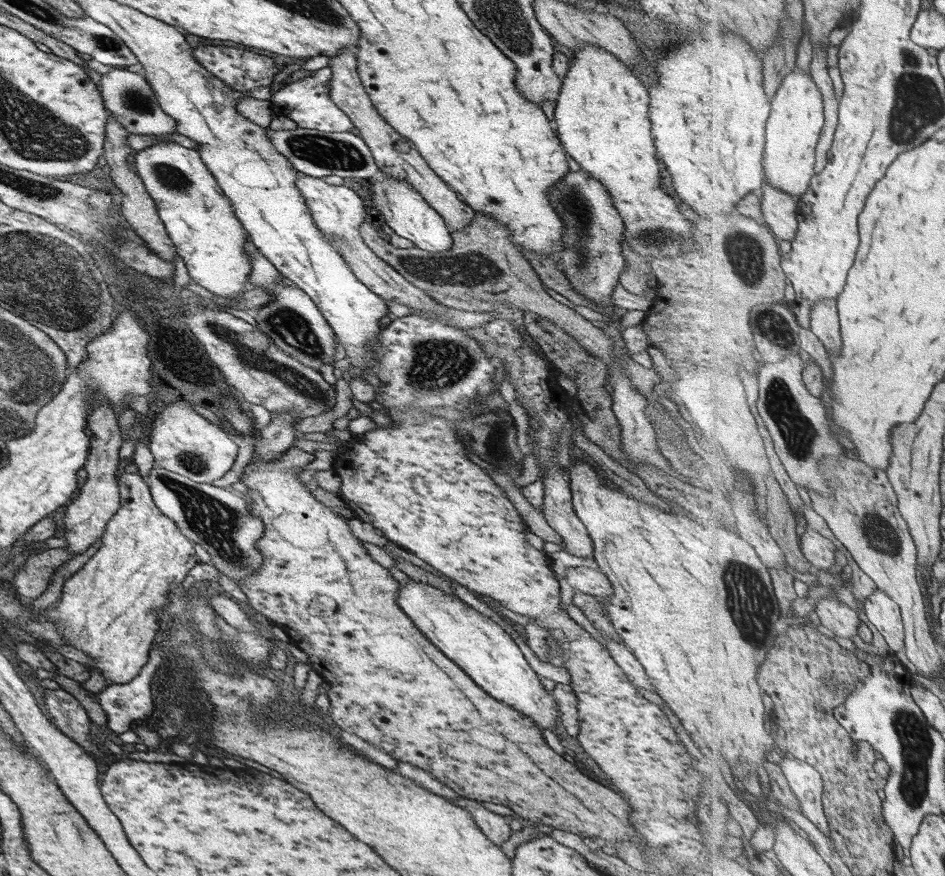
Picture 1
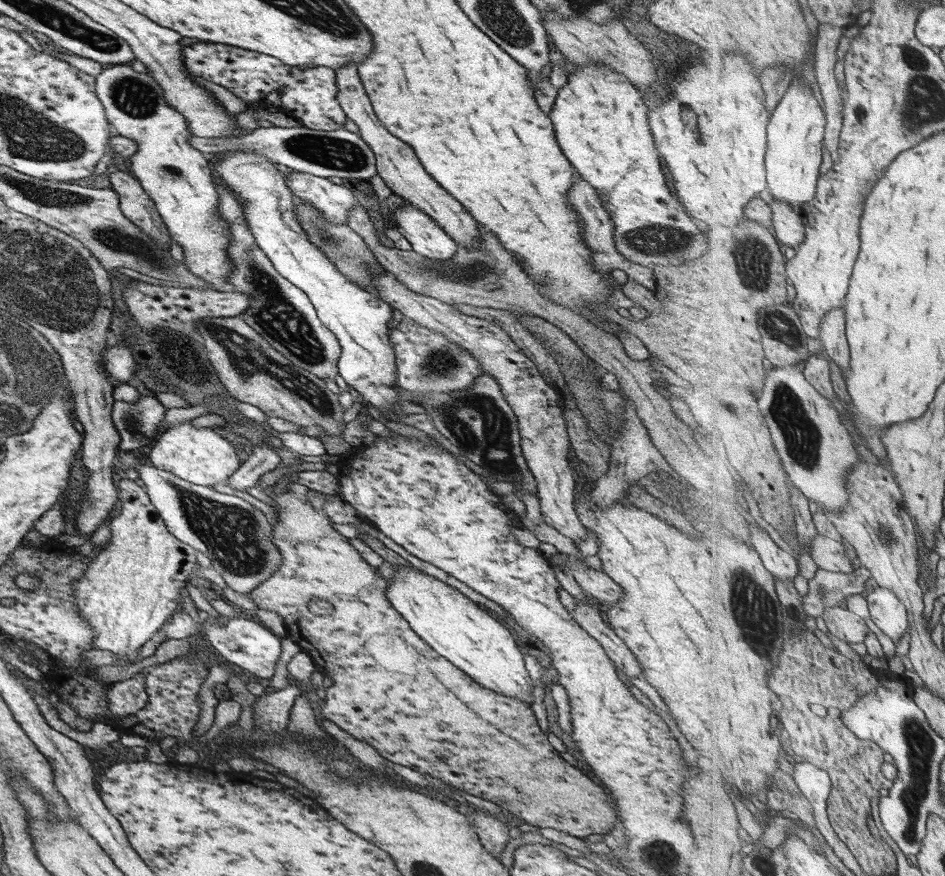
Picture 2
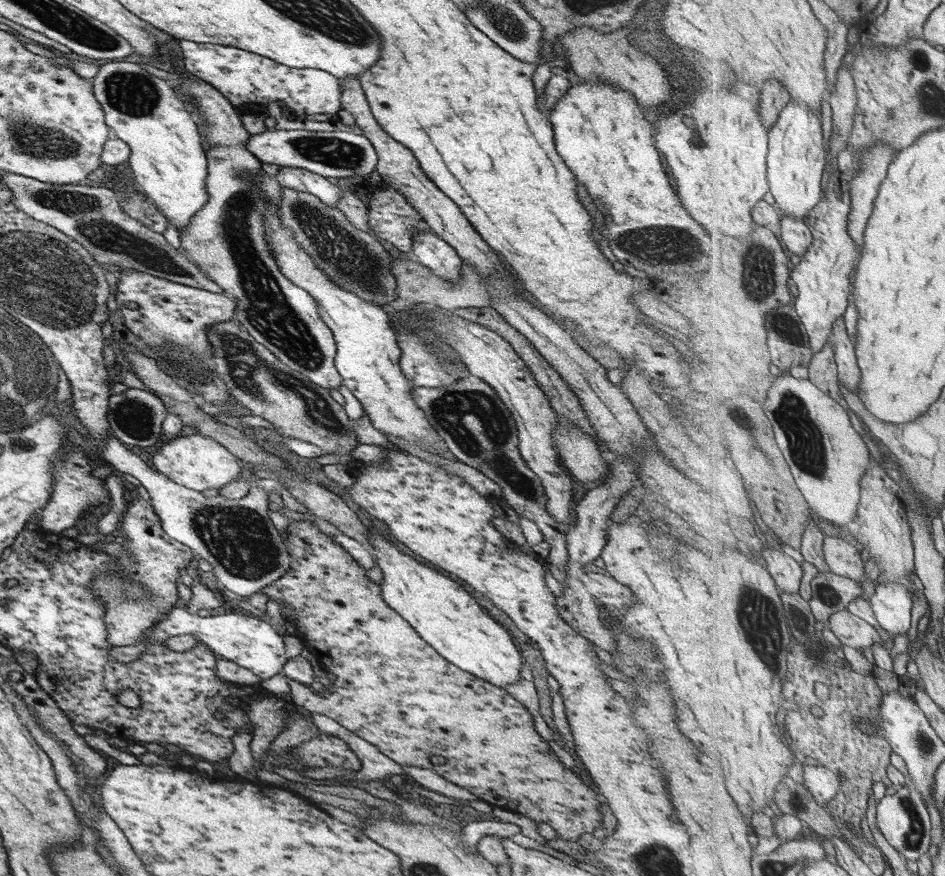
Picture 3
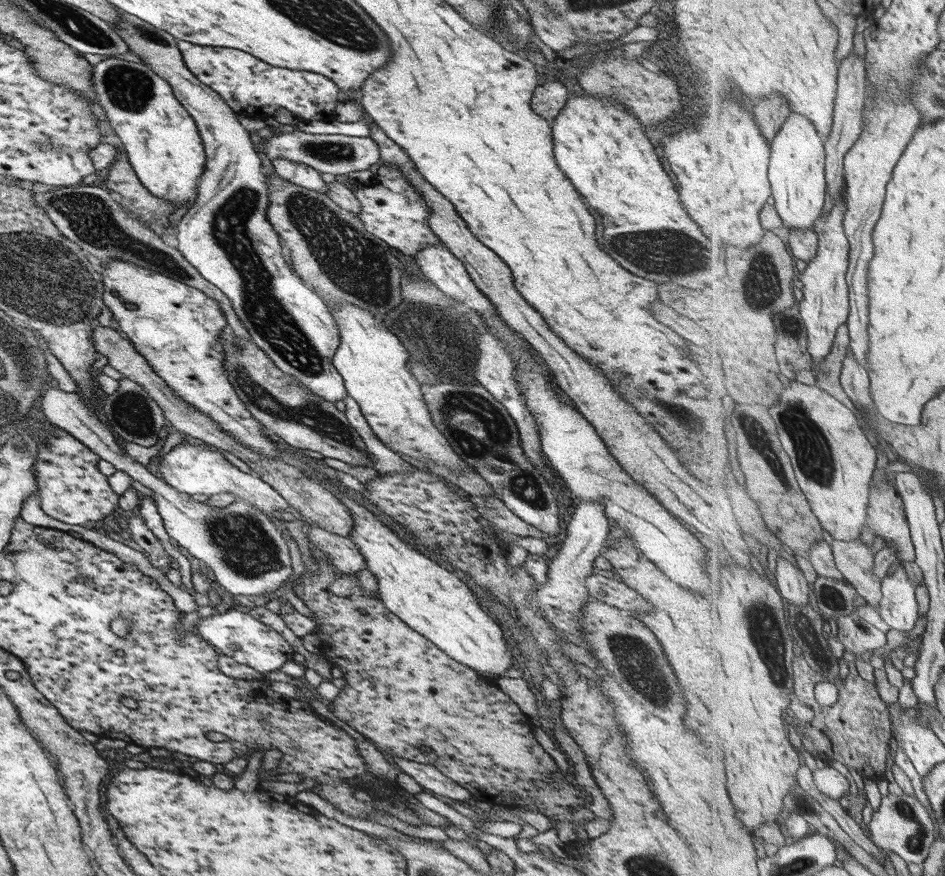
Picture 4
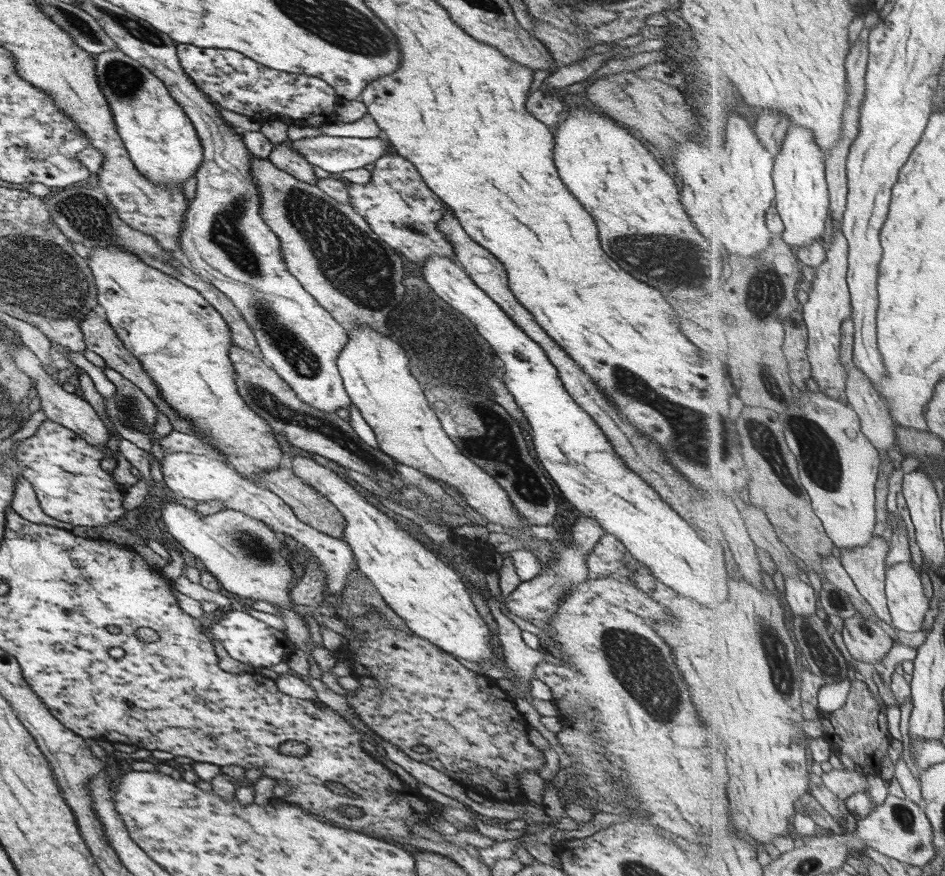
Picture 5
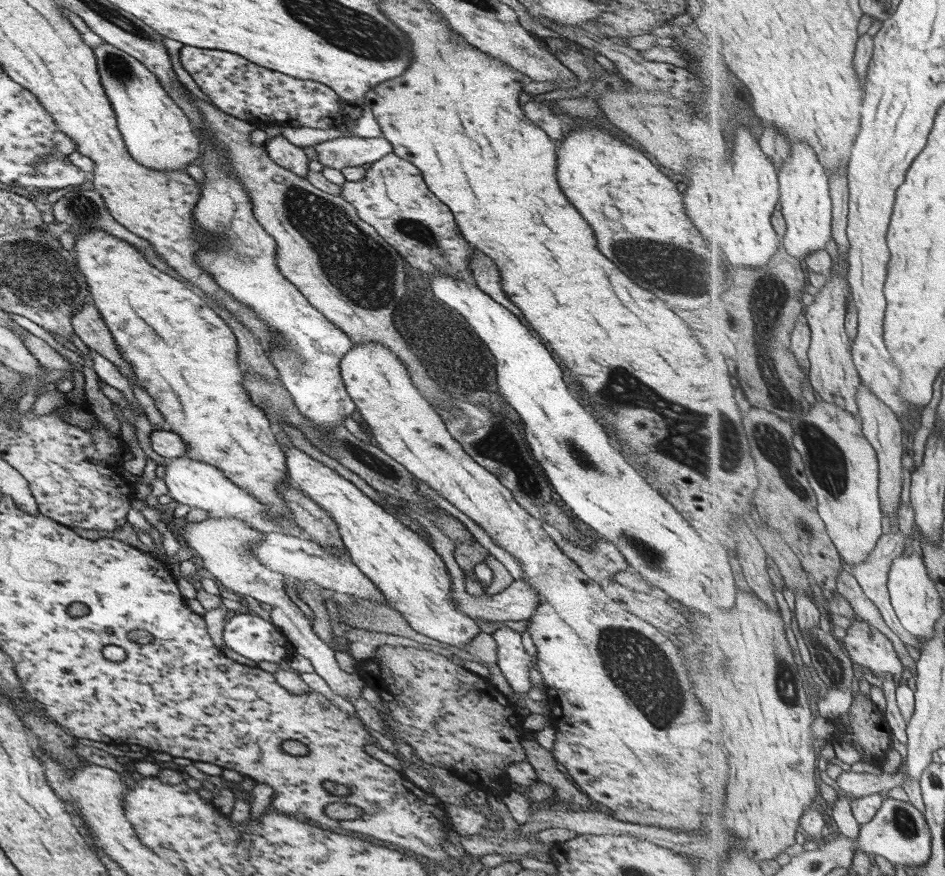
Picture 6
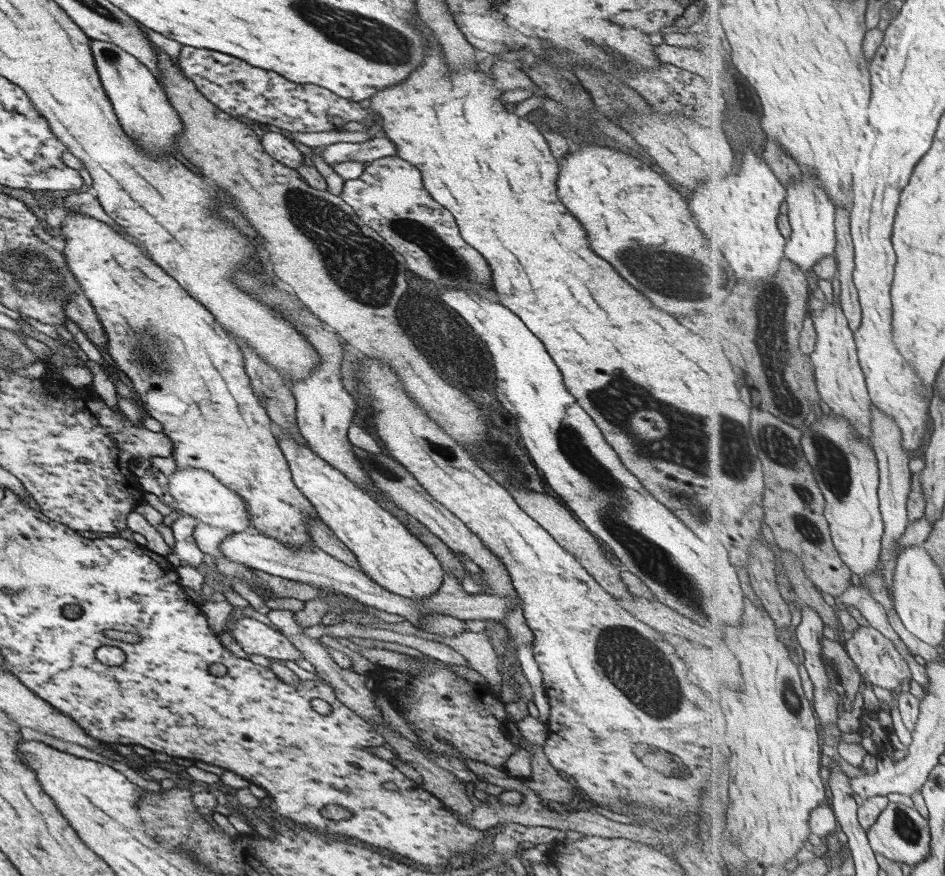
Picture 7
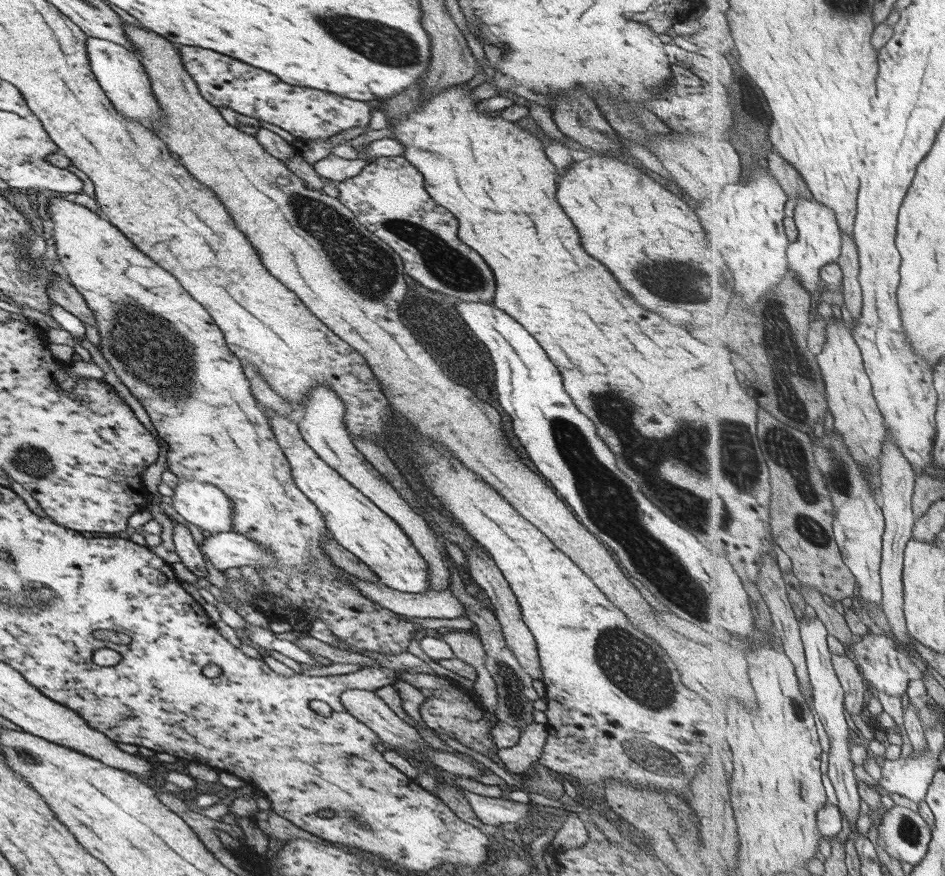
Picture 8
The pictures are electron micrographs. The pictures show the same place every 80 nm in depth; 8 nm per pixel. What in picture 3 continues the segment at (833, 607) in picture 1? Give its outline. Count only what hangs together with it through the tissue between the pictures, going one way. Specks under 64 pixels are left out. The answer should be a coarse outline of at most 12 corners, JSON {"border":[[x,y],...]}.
{"border":[[847,610],[828,621],[847,646],[869,649],[881,634],[866,620]]}

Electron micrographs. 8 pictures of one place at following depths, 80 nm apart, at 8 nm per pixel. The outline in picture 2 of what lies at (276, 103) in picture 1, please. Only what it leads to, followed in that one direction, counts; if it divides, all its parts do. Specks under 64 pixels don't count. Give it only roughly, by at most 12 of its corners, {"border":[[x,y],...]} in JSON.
{"border":[[226,44],[182,46],[190,76],[245,102],[280,96],[313,130],[341,129],[334,71]]}

